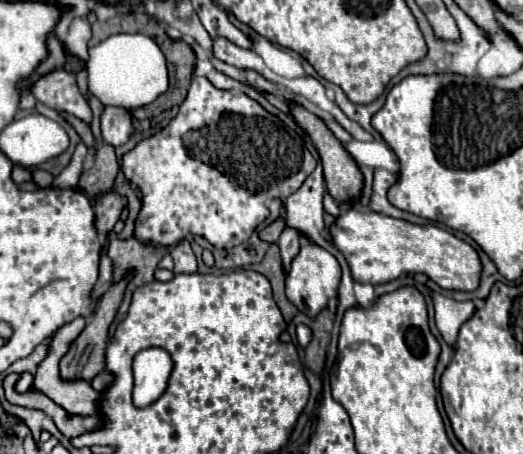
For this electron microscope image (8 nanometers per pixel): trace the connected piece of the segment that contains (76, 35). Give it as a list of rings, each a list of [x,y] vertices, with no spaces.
[[[74,18],[70,24],[66,48],[80,60],[86,60],[88,56],[88,40],[90,40],[90,24],[88,18]]]

